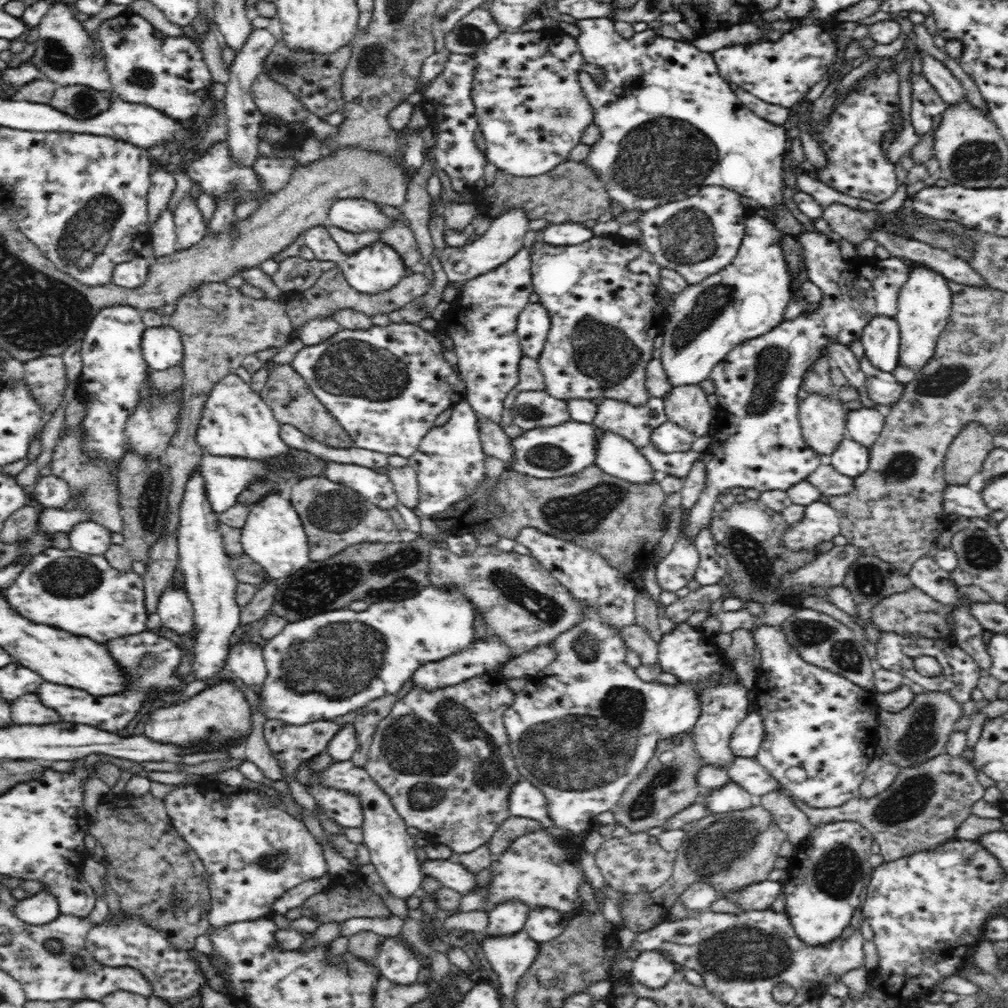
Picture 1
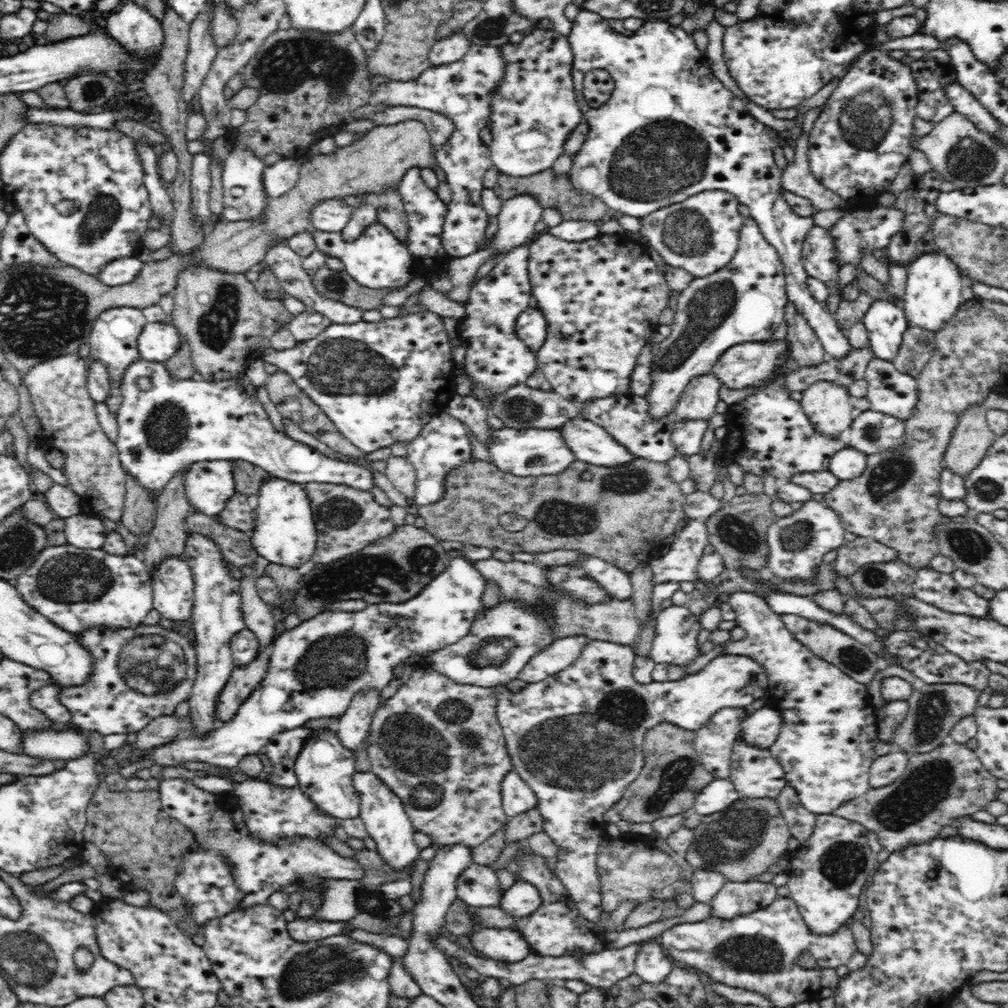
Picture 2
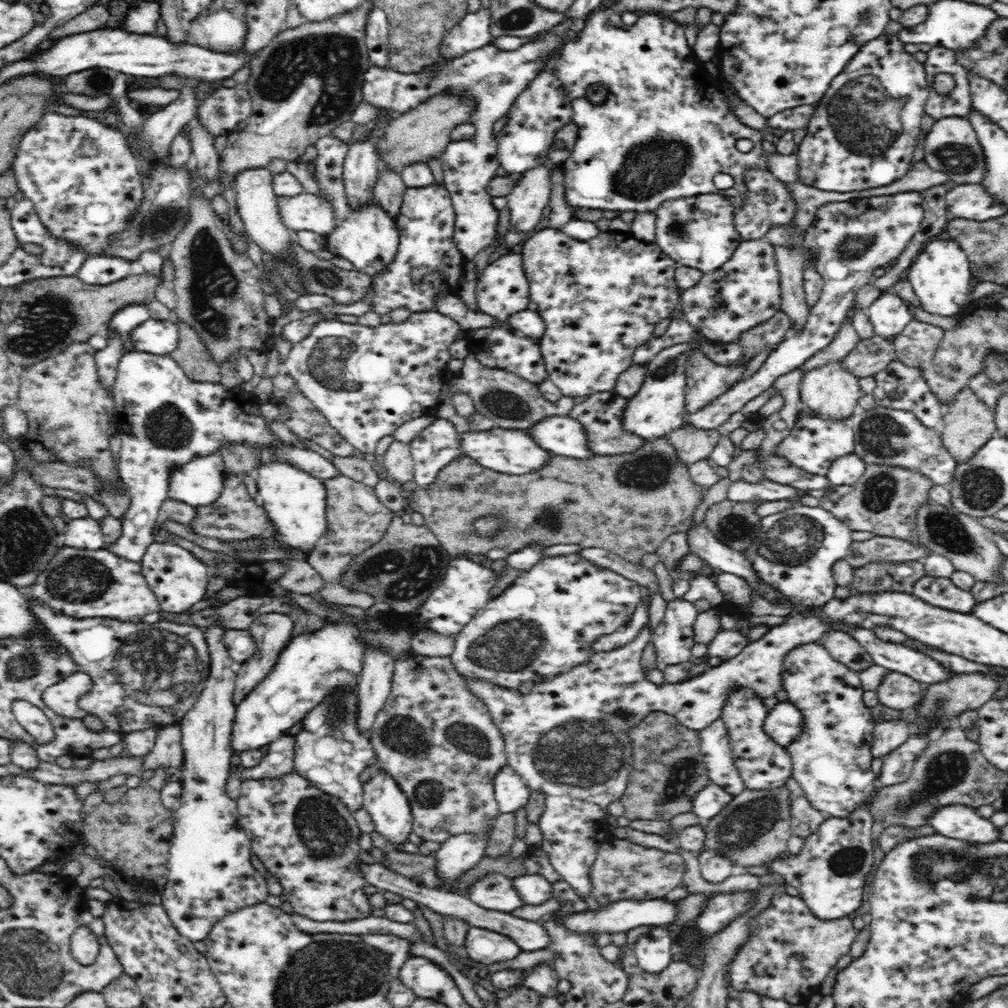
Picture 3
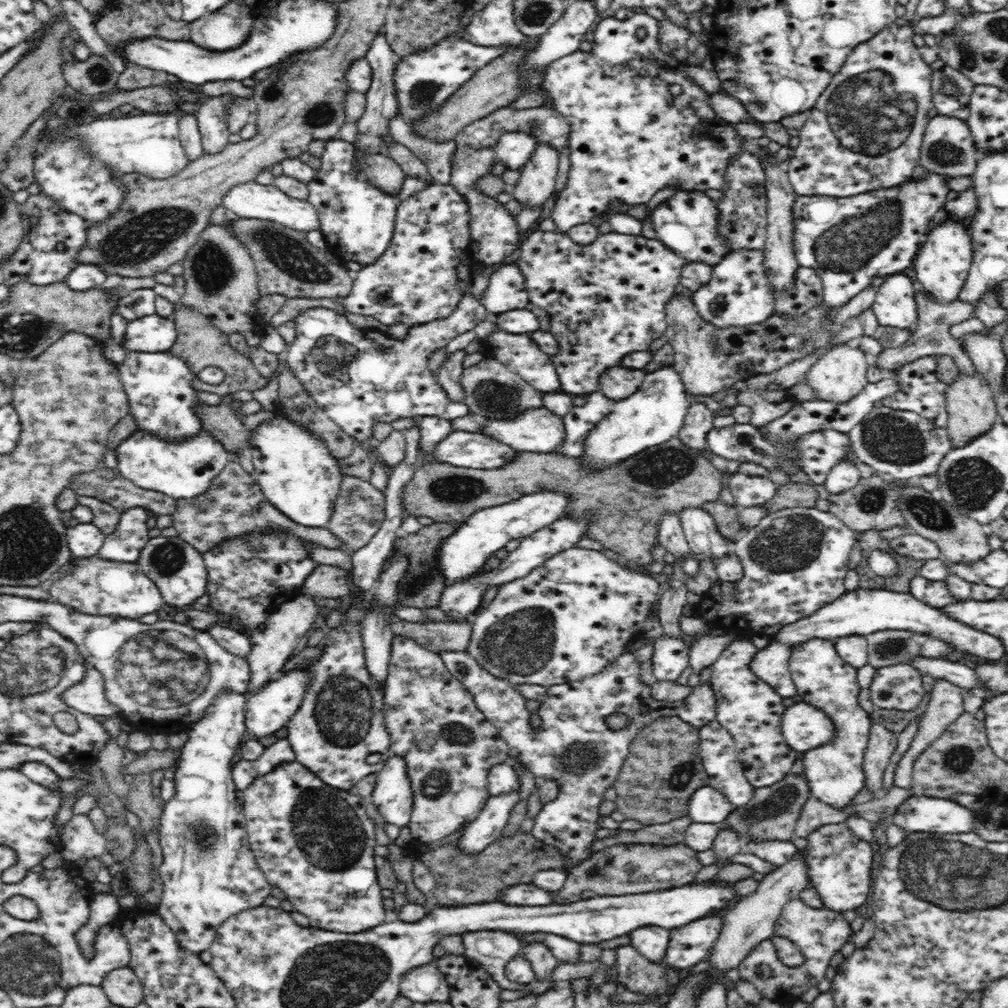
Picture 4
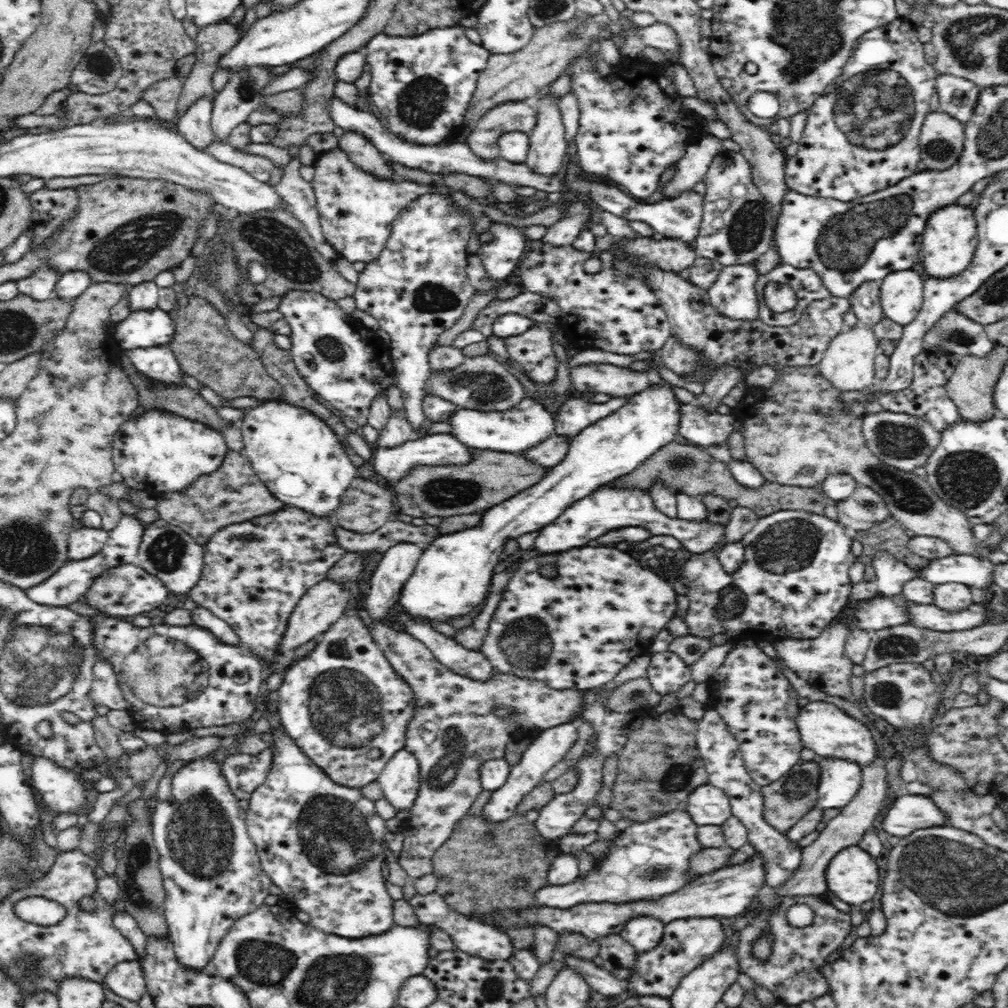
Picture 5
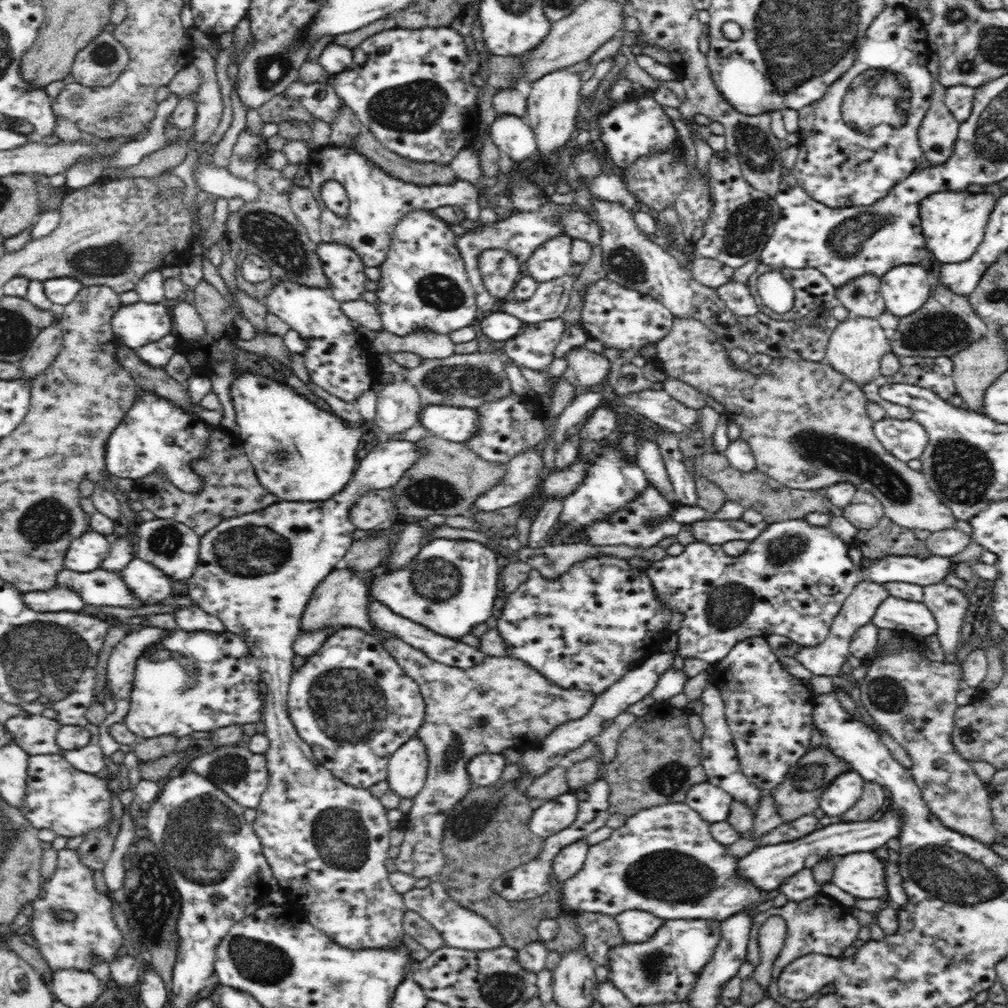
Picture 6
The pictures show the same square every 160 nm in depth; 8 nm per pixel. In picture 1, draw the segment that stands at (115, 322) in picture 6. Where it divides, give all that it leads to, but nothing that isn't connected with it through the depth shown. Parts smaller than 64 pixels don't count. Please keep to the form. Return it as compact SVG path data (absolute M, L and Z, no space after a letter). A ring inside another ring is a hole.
M170 325L146 327L141 340L141 349L144 360L154 371L180 365L183 359L180 333Z

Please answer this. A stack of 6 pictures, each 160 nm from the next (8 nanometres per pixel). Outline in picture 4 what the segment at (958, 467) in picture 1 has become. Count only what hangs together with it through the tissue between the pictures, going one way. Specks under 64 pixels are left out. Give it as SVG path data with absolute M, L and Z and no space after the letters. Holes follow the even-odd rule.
M960 372L958 379L946 389L945 405L948 415L946 429L953 447L966 446L972 438L988 432L996 423L997 406L993 390L980 373L974 377Z

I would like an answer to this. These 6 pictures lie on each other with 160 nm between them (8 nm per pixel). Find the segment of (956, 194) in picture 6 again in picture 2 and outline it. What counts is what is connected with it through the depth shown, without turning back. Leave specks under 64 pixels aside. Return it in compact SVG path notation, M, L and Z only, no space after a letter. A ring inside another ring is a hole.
M942 252L924 254L907 266L907 283L903 302L900 303L909 325L936 332L942 330L948 321L958 312L964 302L962 287L964 284L961 271L952 259Z

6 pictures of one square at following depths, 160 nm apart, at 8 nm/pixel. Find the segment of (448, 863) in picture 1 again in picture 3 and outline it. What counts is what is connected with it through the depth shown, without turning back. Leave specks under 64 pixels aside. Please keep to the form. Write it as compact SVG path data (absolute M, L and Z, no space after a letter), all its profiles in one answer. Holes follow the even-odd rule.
M490 873L467 888L467 897L482 908L509 913L522 906L515 886L507 875Z

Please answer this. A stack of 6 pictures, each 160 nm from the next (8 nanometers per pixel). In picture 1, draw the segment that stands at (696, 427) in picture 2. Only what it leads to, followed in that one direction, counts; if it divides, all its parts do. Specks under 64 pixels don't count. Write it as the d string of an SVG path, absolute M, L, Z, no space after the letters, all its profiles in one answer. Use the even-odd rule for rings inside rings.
M667 420L650 433L650 440L660 452L670 454L689 451L696 437L689 430Z

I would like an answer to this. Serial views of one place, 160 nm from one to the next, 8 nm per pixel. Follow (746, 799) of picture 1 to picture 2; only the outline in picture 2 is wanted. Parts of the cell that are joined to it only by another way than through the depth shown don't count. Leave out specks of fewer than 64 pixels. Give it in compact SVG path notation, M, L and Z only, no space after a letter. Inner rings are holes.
M714 779L695 798L693 810L702 816L715 814L743 798L728 779Z

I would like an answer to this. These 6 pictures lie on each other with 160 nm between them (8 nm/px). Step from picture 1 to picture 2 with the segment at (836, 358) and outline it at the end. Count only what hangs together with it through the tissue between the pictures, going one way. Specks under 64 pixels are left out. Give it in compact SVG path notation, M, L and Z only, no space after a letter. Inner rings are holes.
M581 10L573 21L571 33L567 36L574 58L572 60L572 78L574 81L574 88L576 93L576 99L579 103L579 108L583 111L584 122L589 124L589 136L582 146L581 150L573 155L573 166L570 170L569 178L572 182L573 188L576 192L580 193L580 196L592 196L598 198L603 202L604 206L612 210L616 210L617 213L623 213L624 215L634 216L636 218L642 218L648 216L651 212L658 210L659 208L676 204L694 196L694 194L702 193L707 190L723 190L733 194L738 201L742 204L746 204L749 207L751 217L757 222L760 227L761 234L764 239L772 244L772 247L778 252L781 263L785 272L785 291L787 292L787 299L791 302L796 310L808 321L808 324L814 329L817 337L822 343L823 349L827 358L844 358L846 352L851 350L851 344L845 333L838 328L836 319L831 315L824 306L824 303L818 302L812 295L811 291L807 287L808 273L803 265L803 245L804 240L808 236L808 232L815 225L812 217L800 217L799 214L794 213L788 202L782 197L782 180L781 170L779 170L774 160L774 148L780 146L779 136L777 132L772 128L765 126L762 122L756 120L749 114L745 103L737 98L736 95L726 88L716 75L712 72L710 65L708 64L705 53L698 49L692 35L689 35L681 27L670 25L666 20L664 21L645 21L644 24L634 32L633 35L626 36L614 31L608 23L608 19L602 18L599 14L590 10ZM593 68L602 68L607 70L610 76L614 80L615 87L610 95L610 100L604 103L600 108L590 108L588 102L584 98L582 93L582 81L584 80L584 74L590 72Z

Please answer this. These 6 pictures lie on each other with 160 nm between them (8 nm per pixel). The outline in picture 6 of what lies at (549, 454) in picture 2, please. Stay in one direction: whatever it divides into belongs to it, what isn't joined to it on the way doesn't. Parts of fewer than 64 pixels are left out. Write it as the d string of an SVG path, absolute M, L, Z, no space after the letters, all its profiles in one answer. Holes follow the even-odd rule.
M389 439L385 442L380 442L368 450L368 454L362 459L358 460L357 467L354 470L352 481L344 486L338 494L334 494L328 500L316 502L290 502L280 501L263 508L262 510L252 511L248 514L243 514L238 517L226 518L218 526L209 530L204 536L200 538L198 566L194 570L194 574L187 581L188 583L188 597L192 599L194 605L200 609L216 616L224 625L227 631L232 634L241 636L244 643L248 645L250 653L256 658L261 670L261 677L268 687L267 694L264 696L265 703L263 704L264 724L266 725L265 735L269 740L269 749L265 752L265 759L267 760L268 769L268 786L261 794L259 805L256 806L257 815L252 823L255 835L260 839L263 855L272 869L273 876L278 881L280 890L285 892L290 897L284 904L283 910L289 914L303 914L304 918L309 921L312 926L327 934L336 944L344 946L349 949L383 949L397 947L402 943L401 939L405 932L403 929L404 913L407 911L407 906L403 901L403 894L398 893L390 882L388 881L389 872L386 871L385 862L389 858L388 850L390 850L390 841L388 834L390 834L390 822L386 817L387 808L380 803L380 799L376 798L370 790L350 786L348 783L342 782L336 778L325 766L322 766L316 759L315 753L309 744L306 744L301 738L288 713L287 694L288 685L291 681L292 673L292 659L295 656L293 645L297 640L297 635L300 634L302 628L302 618L304 610L314 590L323 582L332 570L336 569L336 565L343 556L347 553L350 545L353 543L353 534L357 529L351 521L350 510L359 501L359 498L364 496L371 490L391 489L404 476L404 472L416 464L416 460L420 458L420 454L424 454L424 449L416 443L408 440Z

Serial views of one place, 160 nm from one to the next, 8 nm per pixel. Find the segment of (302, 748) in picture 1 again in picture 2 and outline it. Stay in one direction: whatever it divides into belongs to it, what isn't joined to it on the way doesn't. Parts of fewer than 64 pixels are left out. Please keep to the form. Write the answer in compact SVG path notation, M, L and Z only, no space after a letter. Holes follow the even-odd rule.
M299 727L272 735L262 750L274 765L274 770L265 779L278 786L297 786L297 776L293 766L304 742L316 734L317 732L310 728Z

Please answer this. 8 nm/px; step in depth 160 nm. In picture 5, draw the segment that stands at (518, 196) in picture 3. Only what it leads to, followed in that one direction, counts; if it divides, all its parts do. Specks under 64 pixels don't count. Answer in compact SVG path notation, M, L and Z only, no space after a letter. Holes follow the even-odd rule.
M548 93L538 100L538 121L529 134L530 149L525 161L532 172L546 177L558 175L568 148L559 109L560 98L556 99Z

